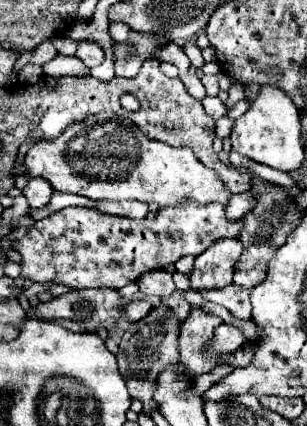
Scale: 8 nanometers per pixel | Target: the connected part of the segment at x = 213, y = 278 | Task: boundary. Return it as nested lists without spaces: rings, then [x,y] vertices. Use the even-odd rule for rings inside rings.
[[[218,239],[212,243],[212,247],[196,257],[190,287],[194,291],[210,291],[230,285],[240,253],[242,243],[238,239]]]

